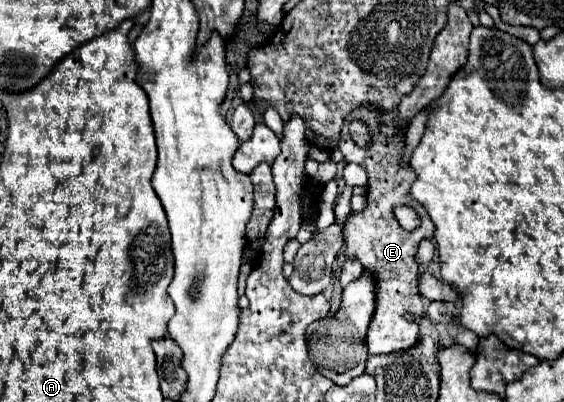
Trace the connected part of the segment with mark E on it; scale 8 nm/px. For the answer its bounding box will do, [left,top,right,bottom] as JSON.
[337,106,433,354]

